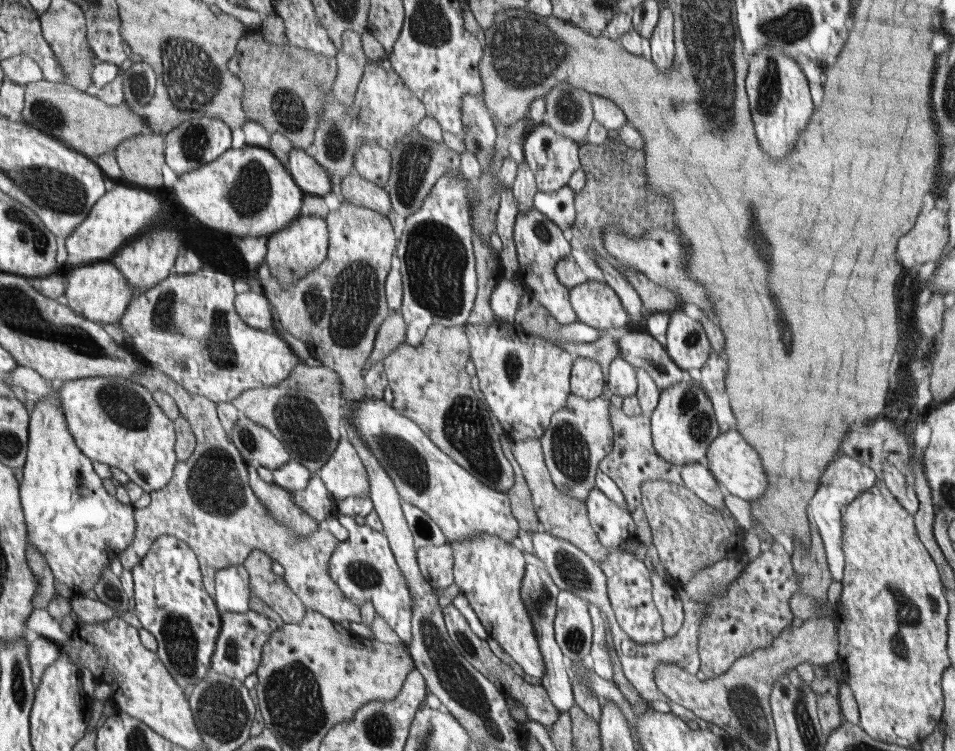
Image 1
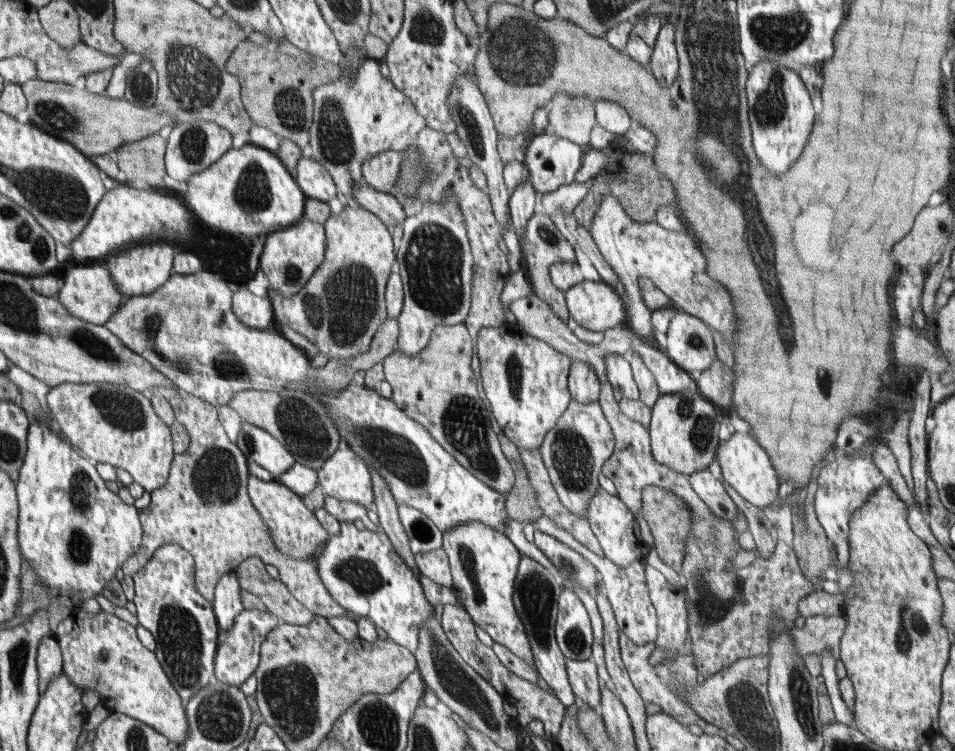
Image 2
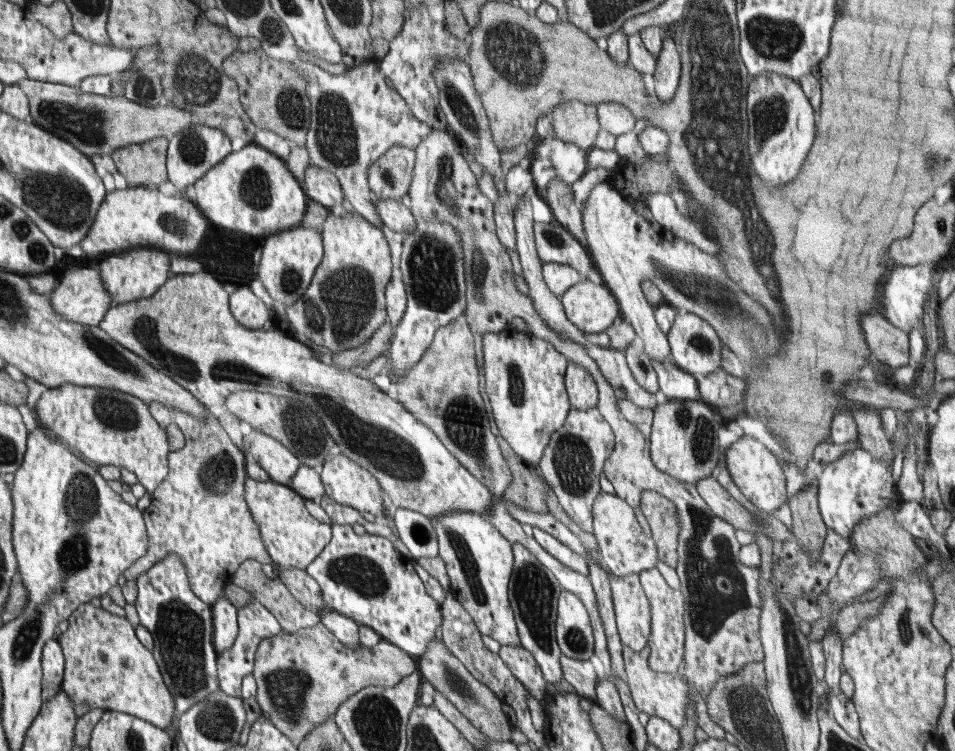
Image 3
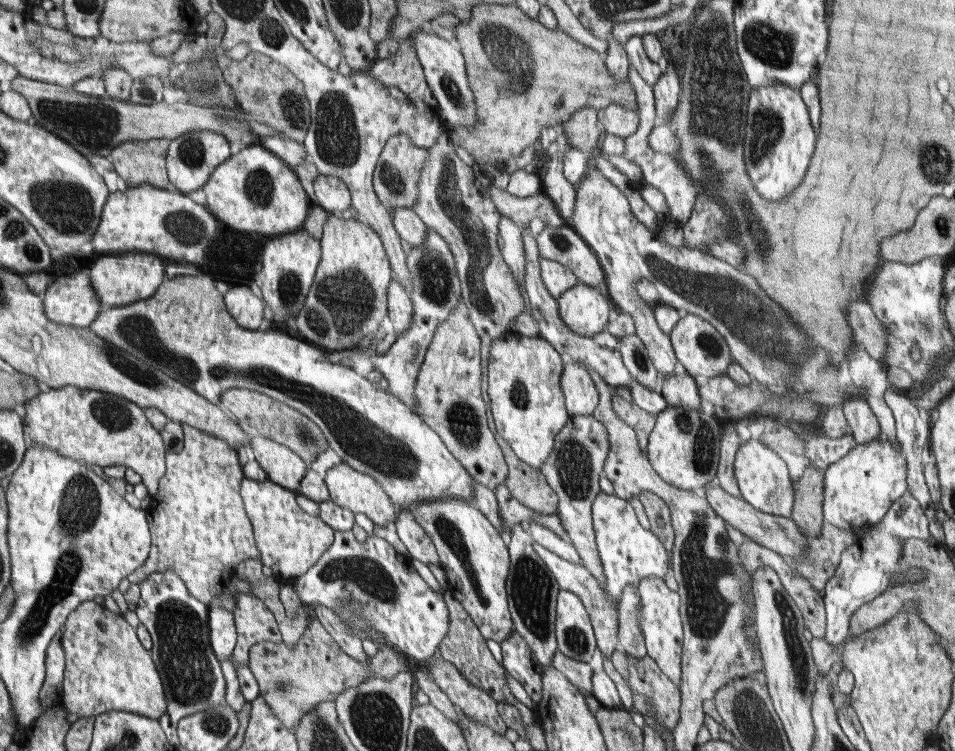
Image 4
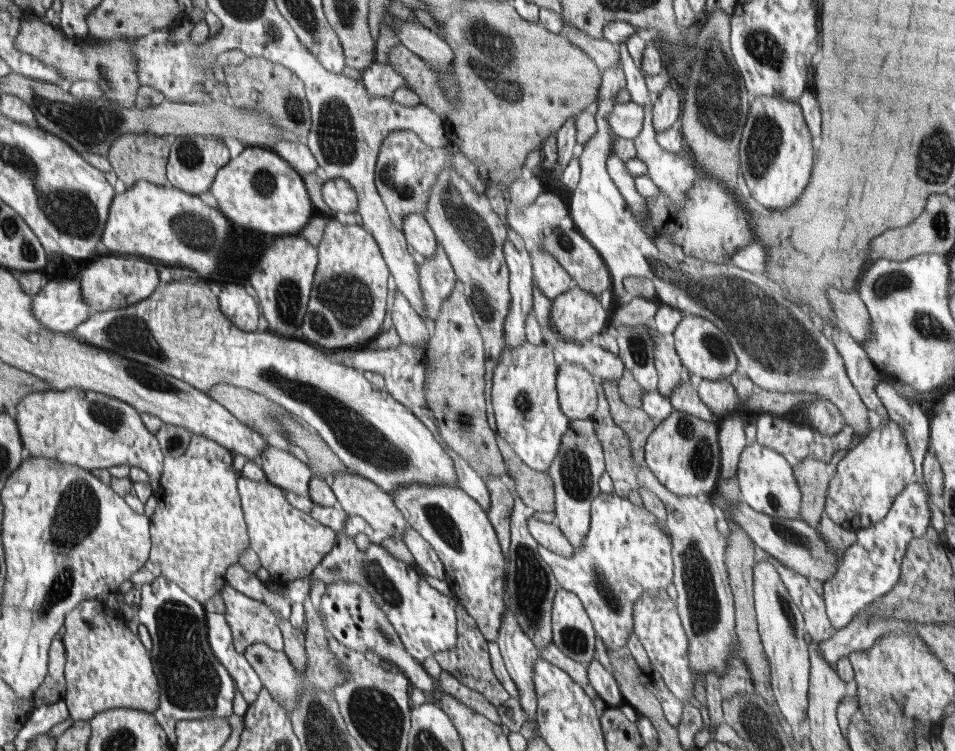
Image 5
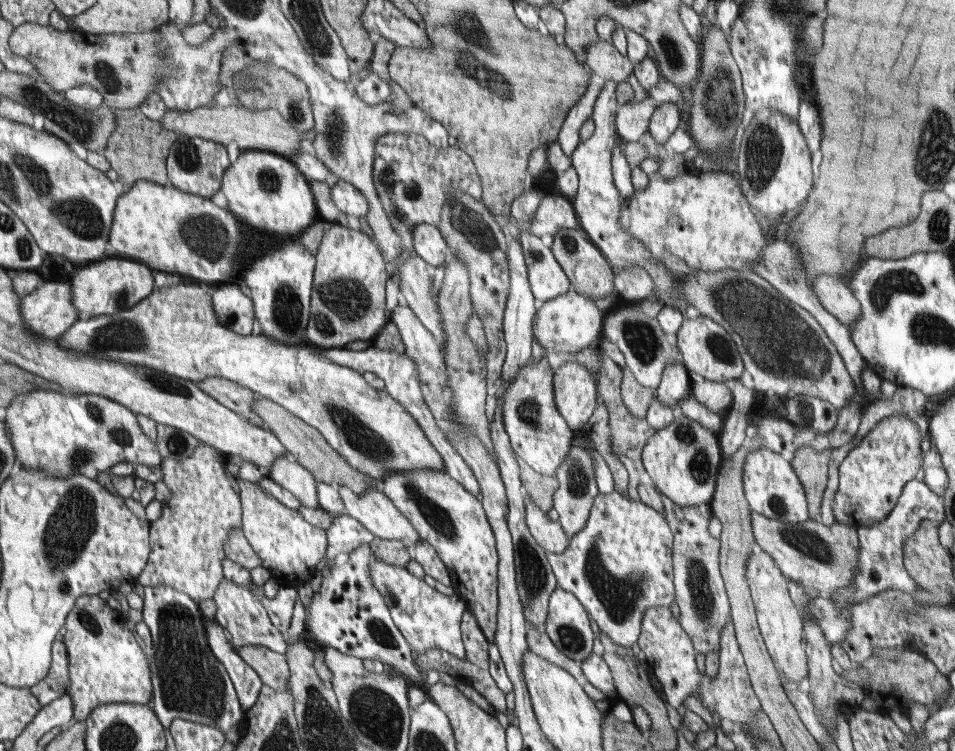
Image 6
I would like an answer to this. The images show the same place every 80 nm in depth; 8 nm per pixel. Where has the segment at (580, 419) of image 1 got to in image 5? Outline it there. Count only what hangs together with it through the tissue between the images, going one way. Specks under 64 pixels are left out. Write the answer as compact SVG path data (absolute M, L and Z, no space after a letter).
M572 420L560 441L560 451L547 470L555 484L556 525L576 550L582 546L590 528L591 502L601 493L599 478L605 471L603 451L593 421Z

